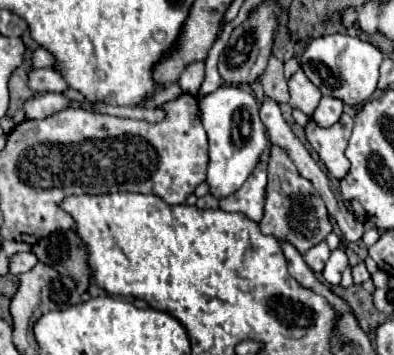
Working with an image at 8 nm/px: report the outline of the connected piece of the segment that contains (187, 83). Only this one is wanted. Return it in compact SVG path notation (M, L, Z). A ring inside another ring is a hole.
M205 60L191 63L185 68L178 82L184 93L197 95L205 76L204 69Z

